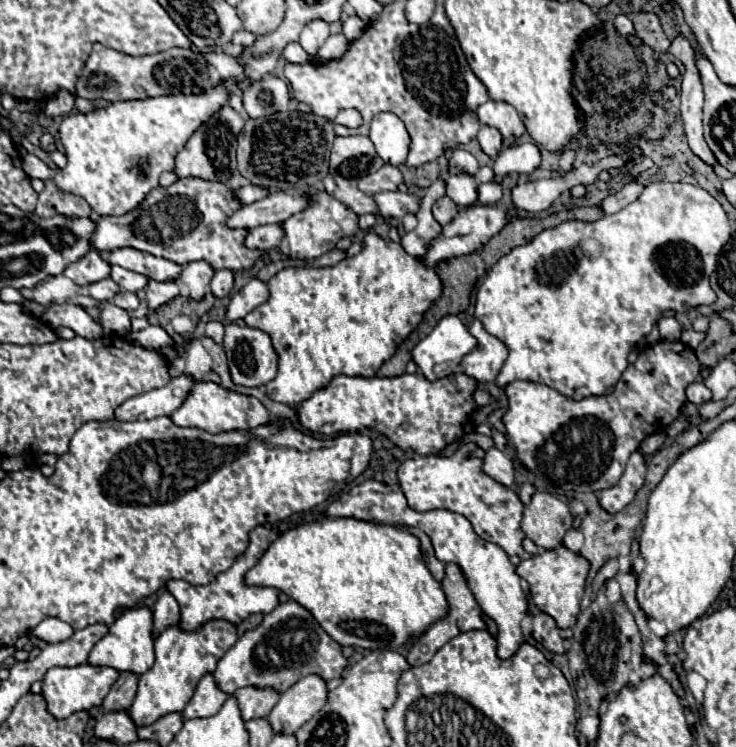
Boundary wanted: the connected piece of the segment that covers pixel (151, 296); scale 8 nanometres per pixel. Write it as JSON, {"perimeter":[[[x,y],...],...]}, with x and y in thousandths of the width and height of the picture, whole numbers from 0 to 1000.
{"perimeter":[[[207,376],[198,382],[198,398],[201,398],[201,414],[204,419],[212,416],[212,411],[220,411],[223,406],[231,406],[239,395],[245,392],[239,376],[231,376],[231,379],[215,379],[215,376]]]}

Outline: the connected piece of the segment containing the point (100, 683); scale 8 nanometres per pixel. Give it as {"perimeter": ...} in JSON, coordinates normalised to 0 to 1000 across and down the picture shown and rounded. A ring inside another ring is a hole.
{"perimeter":[[[106,890],[106,893],[71,893],[57,909],[57,933],[63,938],[65,954],[73,963],[90,963],[106,952],[120,952],[133,946],[139,936],[147,930],[149,920],[160,909],[160,898],[152,893],[125,893],[125,890]]]}

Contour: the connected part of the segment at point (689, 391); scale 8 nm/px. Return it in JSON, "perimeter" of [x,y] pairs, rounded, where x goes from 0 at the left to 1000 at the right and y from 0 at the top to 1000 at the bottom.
{"perimeter":[[[946,510],[946,513],[940,513],[940,515],[935,515],[935,518],[932,518],[932,531],[935,531],[935,537],[938,537],[938,539],[951,542],[951,539],[957,539],[957,537],[965,537],[965,534],[967,534],[967,523],[962,523],[962,518],[959,518],[957,513]]]}

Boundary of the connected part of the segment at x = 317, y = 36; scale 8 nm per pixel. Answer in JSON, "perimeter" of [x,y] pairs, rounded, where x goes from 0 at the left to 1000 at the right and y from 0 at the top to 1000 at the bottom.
{"perimeter":[[[427,25],[408,44],[408,60],[418,74],[429,74],[446,50],[448,50],[446,31],[440,31],[438,25]]]}

